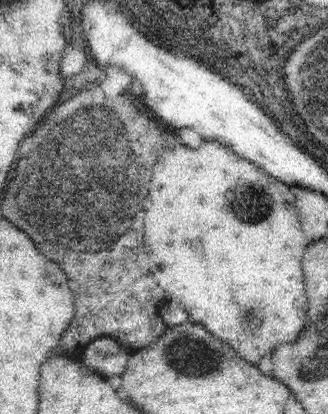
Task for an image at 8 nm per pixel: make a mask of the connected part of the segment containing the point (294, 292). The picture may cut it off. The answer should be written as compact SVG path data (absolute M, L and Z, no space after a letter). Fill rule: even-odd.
M204 141L200 149L175 144L162 151L154 167L150 203L152 207L144 219L150 269L166 295L178 299L192 323L203 325L254 366L260 366L261 360L280 343L298 340L308 309L302 260L309 243L301 228L296 198L286 183L272 179L256 164L236 157L218 142Z

